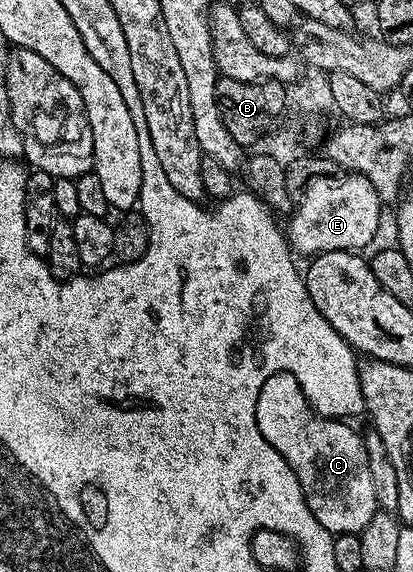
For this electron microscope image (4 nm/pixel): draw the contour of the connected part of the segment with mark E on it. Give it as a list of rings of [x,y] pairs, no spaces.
[[[343,171],[340,176],[325,176],[308,182],[308,186],[302,191],[296,207],[289,217],[290,232],[288,228],[288,244],[299,257],[313,258],[319,252],[331,252],[332,250],[344,250],[352,252],[355,250],[366,250],[374,240],[378,227],[382,224],[382,208],[384,201],[376,194],[372,182],[364,178],[361,172]]]

